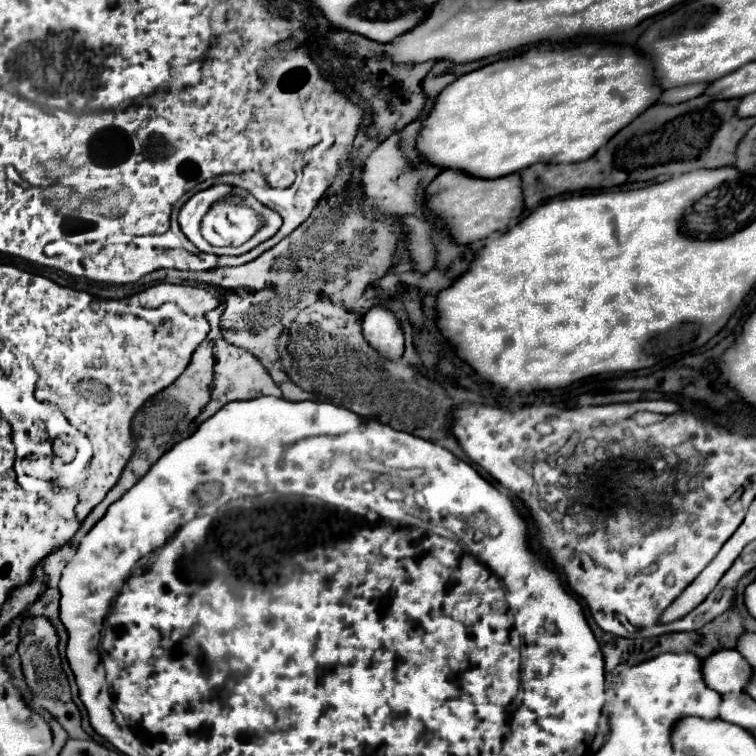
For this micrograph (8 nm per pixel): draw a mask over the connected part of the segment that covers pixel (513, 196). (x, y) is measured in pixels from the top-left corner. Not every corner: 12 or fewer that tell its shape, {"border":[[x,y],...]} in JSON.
{"border":[[444,169],[428,205],[456,243],[486,239],[524,213],[520,173]]}

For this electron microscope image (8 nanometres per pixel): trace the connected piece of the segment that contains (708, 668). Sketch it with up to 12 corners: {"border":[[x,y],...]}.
{"border":[[736,649],[706,657],[706,685],[720,695],[744,693],[751,676]]}

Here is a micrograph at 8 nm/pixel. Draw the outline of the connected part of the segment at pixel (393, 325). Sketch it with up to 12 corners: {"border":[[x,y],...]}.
{"border":[[372,307],[364,337],[380,355],[402,357],[404,333],[396,315]]}

